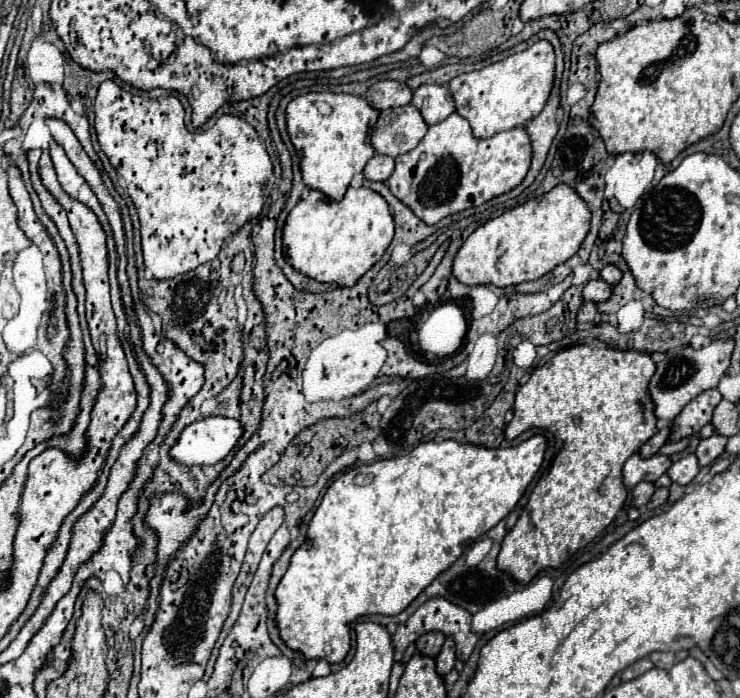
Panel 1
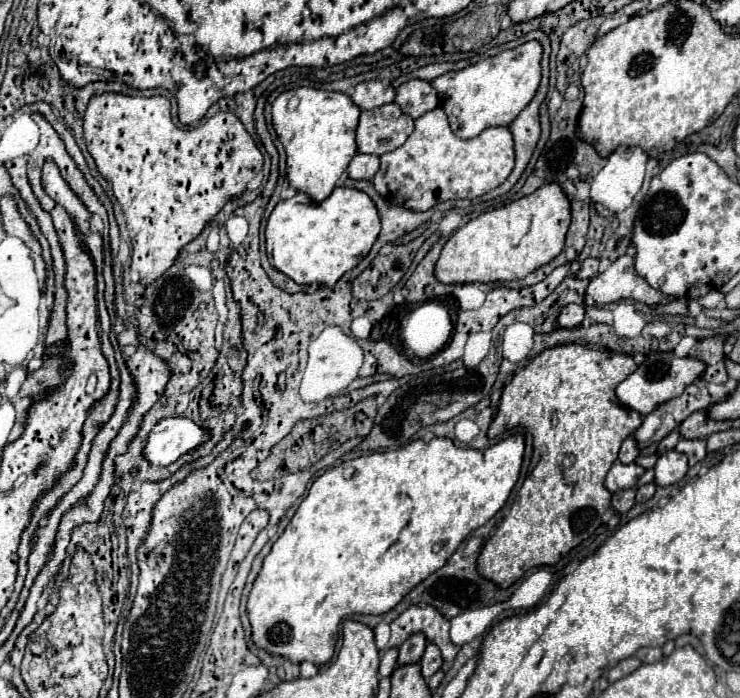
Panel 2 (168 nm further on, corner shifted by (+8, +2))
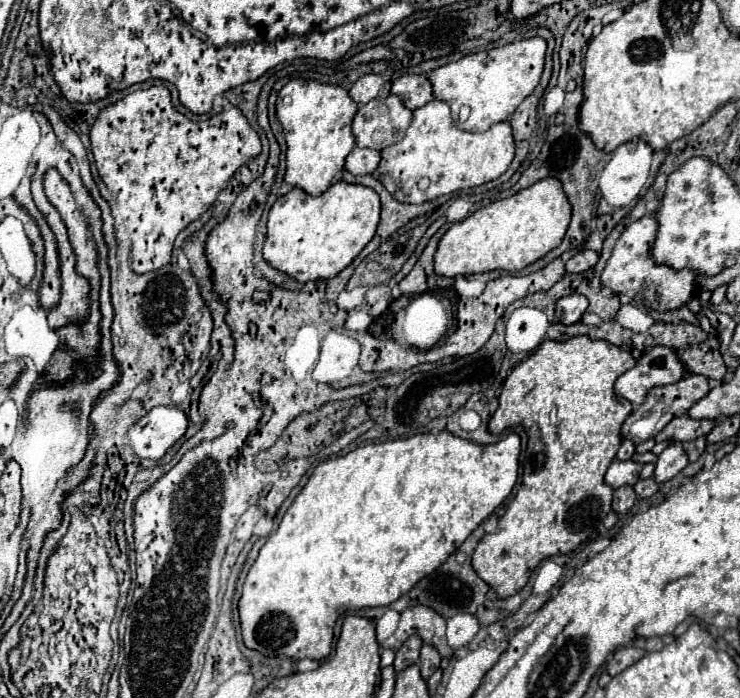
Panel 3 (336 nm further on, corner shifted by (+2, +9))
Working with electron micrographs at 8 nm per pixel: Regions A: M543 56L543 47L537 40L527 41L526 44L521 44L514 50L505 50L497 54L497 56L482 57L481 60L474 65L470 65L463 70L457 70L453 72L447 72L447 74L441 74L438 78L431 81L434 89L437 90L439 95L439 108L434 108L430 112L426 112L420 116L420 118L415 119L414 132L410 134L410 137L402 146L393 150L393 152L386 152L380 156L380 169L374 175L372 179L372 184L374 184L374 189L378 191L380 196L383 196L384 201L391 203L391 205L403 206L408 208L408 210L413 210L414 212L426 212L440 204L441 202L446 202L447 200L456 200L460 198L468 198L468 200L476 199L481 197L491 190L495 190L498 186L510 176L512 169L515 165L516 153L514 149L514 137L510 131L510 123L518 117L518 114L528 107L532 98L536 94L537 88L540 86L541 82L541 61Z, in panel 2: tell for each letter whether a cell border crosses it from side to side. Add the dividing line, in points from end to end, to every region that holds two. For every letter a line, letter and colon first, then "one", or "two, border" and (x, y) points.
A: two, border (439, 108), (445, 113), (451, 129), (462, 138), (478, 135), (486, 127), (508, 127)

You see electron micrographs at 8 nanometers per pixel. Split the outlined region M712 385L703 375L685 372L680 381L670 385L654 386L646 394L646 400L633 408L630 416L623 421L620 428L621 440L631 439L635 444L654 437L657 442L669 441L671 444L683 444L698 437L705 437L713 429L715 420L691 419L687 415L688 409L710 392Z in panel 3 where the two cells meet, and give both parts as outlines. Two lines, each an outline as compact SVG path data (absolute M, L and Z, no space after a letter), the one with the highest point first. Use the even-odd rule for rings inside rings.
M685 372L680 381L675 381L670 385L654 386L646 394L646 400L636 408L633 408L630 416L623 421L620 428L621 440L631 439L635 444L647 441L649 438L656 438L664 426L668 425L674 417L687 414L688 409L705 397L710 392L712 385L703 375Z
M687 414L674 417L660 433L656 434L656 441L669 441L671 444L683 444L698 437L705 437L713 429L715 420L691 419Z

